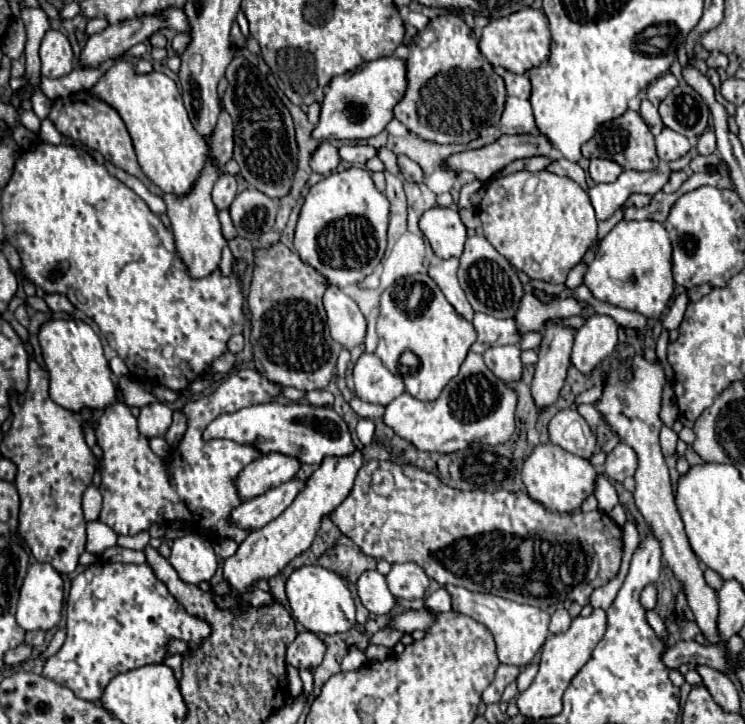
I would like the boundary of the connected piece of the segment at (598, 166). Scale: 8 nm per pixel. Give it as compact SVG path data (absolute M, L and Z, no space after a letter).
M592 159L588 169L594 183L614 183L622 171L624 169L616 161L610 161L610 159Z

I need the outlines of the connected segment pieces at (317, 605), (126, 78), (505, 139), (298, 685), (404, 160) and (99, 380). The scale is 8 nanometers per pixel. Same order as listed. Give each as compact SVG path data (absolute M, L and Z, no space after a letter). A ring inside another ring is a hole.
M320 565L300 567L286 581L286 595L290 601L292 617L310 633L316 635L336 635L352 629L356 625L356 607L350 589L344 579Z
M120 59L104 73L104 77L100 77L100 81L92 87L92 93L120 113L134 141L142 171L154 185L162 189L162 193L174 193L182 197L192 191L202 169L206 167L208 157L214 157L220 169L224 169L224 165L232 159L234 125L230 115L222 111L212 135L200 135L188 119L178 85L164 73L138 75L130 61Z
M502 135L492 145L450 155L444 161L444 167L454 173L468 171L478 181L486 183L508 163L532 155L550 155L550 149L544 135Z
M288 667L288 685L290 685L290 695L300 697L302 695L302 681L298 677L298 669Z
M400 155L398 157L398 165L400 165L400 173L406 181L412 181L412 183L424 183L424 171L414 163L410 161L408 157Z
M54 319L40 329L40 347L46 369L50 373L50 397L70 411L104 411L116 403L116 385L110 365L104 357L102 343L94 329L84 321Z

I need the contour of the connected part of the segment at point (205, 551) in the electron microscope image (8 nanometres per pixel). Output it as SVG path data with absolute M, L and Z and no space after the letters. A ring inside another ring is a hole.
M184 535L172 541L170 565L176 569L184 583L198 585L210 581L218 567L218 557L212 545L198 535Z

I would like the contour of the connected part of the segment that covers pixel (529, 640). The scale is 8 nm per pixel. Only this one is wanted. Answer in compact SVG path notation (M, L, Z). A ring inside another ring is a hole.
M444 585L444 589L450 593L452 609L456 613L472 617L474 621L482 623L492 633L492 637L496 641L496 655L498 655L500 663L518 665L518 667L528 665L548 637L550 615L538 607L512 603L508 599L500 599L500 597L488 595L488 593L472 593L472 591L468 591L464 587L456 587L456 585Z

